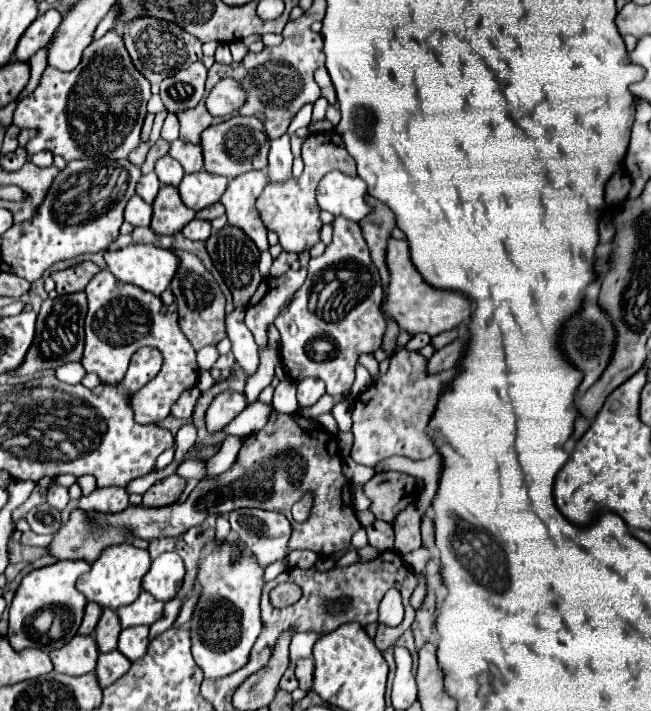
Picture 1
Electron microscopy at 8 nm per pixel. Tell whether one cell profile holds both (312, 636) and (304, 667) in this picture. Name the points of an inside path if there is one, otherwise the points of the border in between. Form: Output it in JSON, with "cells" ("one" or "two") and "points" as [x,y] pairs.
{"cells":"two","points":[[294,667],[298,659],[312,657]]}

